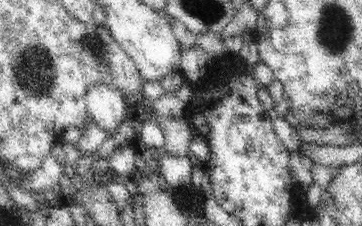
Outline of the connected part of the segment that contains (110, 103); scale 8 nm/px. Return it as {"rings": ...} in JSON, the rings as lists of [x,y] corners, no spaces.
{"rings":[[[92,85],[85,94],[87,116],[102,130],[114,134],[126,118],[126,101],[118,89],[108,85]]]}

